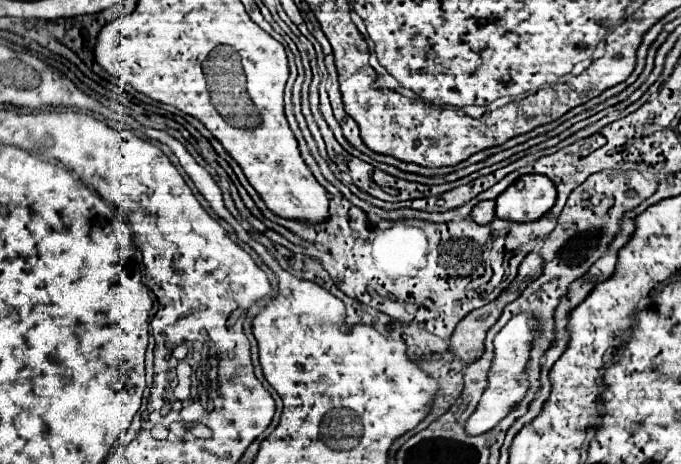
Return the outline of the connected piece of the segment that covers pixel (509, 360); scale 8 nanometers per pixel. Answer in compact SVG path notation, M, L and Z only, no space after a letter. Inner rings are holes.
M517 314L493 338L495 352L493 352L493 364L491 364L491 368L487 372L489 374L487 388L485 388L475 412L465 422L465 432L469 436L477 436L477 434L483 434L483 432L495 428L499 424L499 420L505 418L507 412L527 392L529 382L527 382L527 376L523 374L523 370L525 370L525 364L527 364L527 358L529 358L531 340L533 340L531 330L533 330L533 324L529 324L529 316L527 314Z

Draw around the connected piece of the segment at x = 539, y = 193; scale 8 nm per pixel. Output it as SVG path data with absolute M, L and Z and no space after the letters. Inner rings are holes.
M527 174L527 176L523 176L521 182L511 184L505 192L501 192L497 196L495 214L497 214L497 218L505 218L505 220L513 220L513 222L531 222L531 220L541 218L555 204L555 198L557 198L555 184L547 176Z

